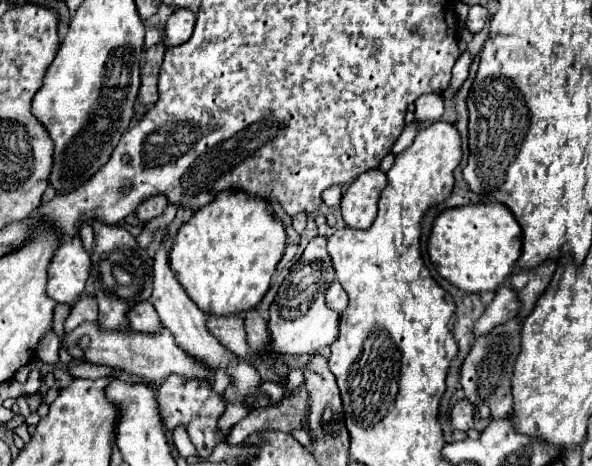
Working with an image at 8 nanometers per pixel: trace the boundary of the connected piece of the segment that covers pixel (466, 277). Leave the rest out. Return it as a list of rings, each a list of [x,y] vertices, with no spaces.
[[[476,203],[438,215],[428,241],[428,253],[438,273],[468,293],[496,291],[522,255],[522,227],[502,203]]]

